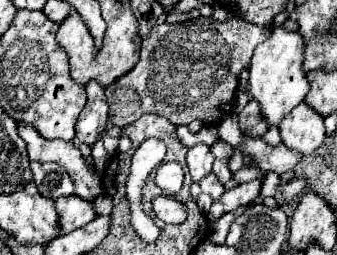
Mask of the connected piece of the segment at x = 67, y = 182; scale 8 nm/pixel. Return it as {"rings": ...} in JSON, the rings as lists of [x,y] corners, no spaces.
{"rings":[[[31,163],[31,173],[33,173],[33,181],[39,187],[39,193],[43,197],[49,199],[59,199],[65,195],[73,195],[75,185],[69,177],[69,173],[65,173],[65,169],[61,169],[61,165],[57,163]]]}

